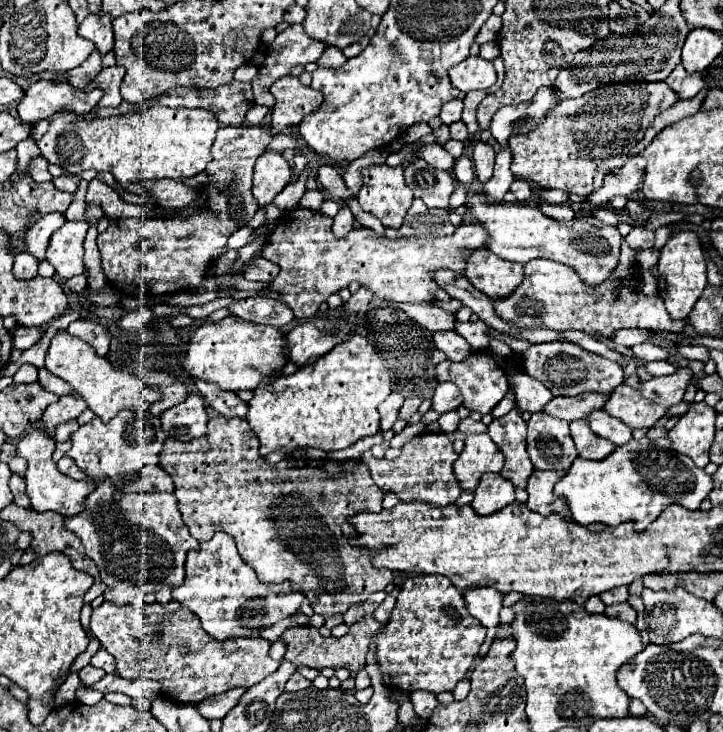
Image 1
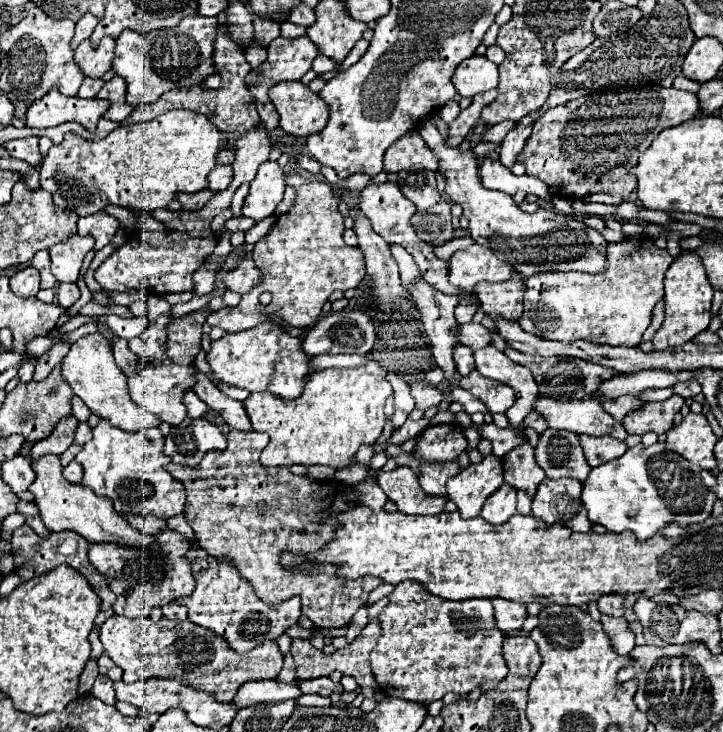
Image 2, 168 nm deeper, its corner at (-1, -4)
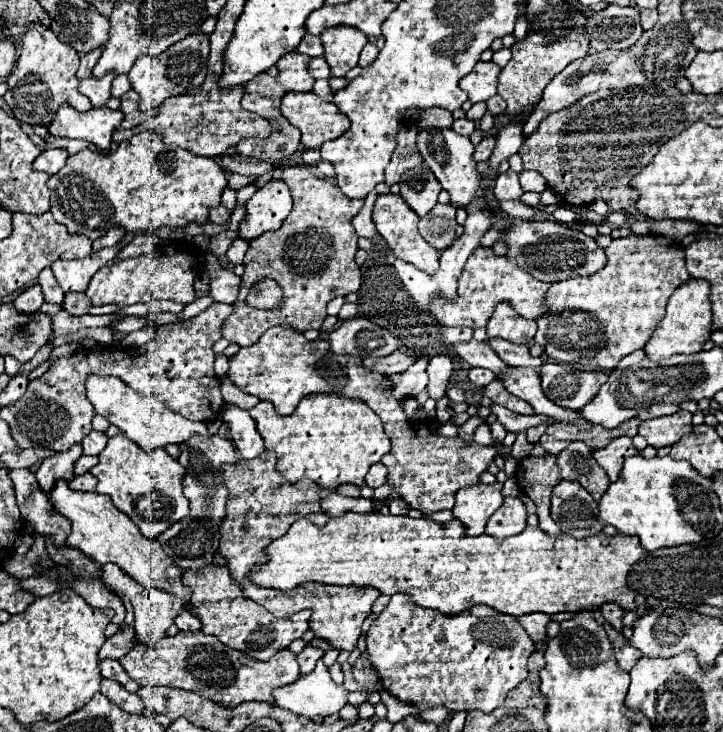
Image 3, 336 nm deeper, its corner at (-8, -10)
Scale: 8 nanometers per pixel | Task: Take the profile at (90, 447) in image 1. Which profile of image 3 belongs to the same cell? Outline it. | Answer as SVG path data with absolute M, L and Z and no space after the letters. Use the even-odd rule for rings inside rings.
M119 432L109 438L105 450L99 454L99 464L91 470L91 474L99 480L97 492L107 494L113 504L125 512L151 540L157 540L167 526L173 526L189 514L189 500L183 496L185 470L165 452L165 448L153 452L139 450L135 442Z

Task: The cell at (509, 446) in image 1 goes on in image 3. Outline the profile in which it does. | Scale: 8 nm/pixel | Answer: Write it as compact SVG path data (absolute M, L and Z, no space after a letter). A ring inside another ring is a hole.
M546 453L541 457L528 456L521 460L519 470L515 474L517 484L521 490L535 502L537 506L537 516L539 516L539 526L549 534L549 536L559 536L561 530L553 522L549 514L549 498L553 486L561 480L559 466L555 463L555 455Z

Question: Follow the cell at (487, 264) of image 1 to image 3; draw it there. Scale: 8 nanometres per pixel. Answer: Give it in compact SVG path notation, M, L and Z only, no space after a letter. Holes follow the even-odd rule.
M507 302L497 304L487 324L489 338L503 338L513 344L527 344L529 340L533 340L535 332L537 332L537 324L533 320L521 318Z

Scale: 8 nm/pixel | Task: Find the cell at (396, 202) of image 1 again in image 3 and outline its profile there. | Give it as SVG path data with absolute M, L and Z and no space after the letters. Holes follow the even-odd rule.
M395 194L379 196L373 206L373 222L397 258L417 266L419 270L425 270L427 274L433 274L439 268L439 252L423 240L423 236L417 230L419 216L405 204L401 196L395 196Z

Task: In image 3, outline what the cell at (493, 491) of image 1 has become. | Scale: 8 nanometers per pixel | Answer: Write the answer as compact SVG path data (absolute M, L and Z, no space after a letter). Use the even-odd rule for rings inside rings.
M505 498L501 508L489 518L485 532L495 538L509 538L527 526L527 510L519 498Z

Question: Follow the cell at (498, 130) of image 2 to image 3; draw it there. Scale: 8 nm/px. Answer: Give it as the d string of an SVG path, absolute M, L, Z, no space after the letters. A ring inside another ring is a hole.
M485 136L485 138L475 146L475 152L473 152L475 162L485 162L485 160L489 160L493 148L495 148L495 138L493 138L493 136Z

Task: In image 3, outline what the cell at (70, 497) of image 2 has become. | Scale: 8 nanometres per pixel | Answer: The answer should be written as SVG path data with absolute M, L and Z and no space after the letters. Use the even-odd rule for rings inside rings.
M65 480L57 482L51 492L53 508L71 522L71 534L67 546L81 550L85 556L93 558L97 564L117 564L125 574L143 584L145 588L159 588L171 592L171 578L167 578L167 568L173 560L163 552L157 540L143 538L143 532L115 508L111 498L97 492L73 492Z

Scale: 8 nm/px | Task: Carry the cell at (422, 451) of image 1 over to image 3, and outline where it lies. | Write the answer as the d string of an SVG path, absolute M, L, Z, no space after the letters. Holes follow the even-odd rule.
M471 416L463 426L461 426L461 432L459 432L459 436L463 438L463 440L467 440L467 442L471 442L473 440L473 430L479 426L479 424L483 424L485 420L481 418L481 416Z

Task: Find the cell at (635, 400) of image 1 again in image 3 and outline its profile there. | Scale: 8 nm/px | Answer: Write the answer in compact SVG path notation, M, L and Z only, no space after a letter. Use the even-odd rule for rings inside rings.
M679 410L673 416L661 416L661 418L641 422L639 436L643 436L649 442L649 446L663 448L663 446L673 446L675 440L683 438L691 430L693 430L691 414Z

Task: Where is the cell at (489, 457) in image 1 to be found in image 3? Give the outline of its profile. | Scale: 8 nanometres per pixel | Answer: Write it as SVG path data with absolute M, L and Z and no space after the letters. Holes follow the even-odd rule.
M477 484L457 492L451 512L465 526L467 536L479 536L485 532L487 520L501 504L501 484Z

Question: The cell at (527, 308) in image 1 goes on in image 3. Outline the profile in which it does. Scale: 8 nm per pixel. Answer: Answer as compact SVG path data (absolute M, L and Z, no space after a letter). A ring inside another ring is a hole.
M629 234L625 238L613 240L604 249L607 266L587 278L569 278L563 282L551 284L545 304L549 312L539 318L535 342L545 346L549 358L561 364L579 364L585 366L583 370L615 370L619 360L639 348L645 346L647 338L659 324L665 314L665 306L669 296L679 288L683 282L691 280L685 268L685 252L683 246L671 238L657 236L657 234Z

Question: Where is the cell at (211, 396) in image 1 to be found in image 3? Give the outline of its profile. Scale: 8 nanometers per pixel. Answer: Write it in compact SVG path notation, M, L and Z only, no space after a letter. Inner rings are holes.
M227 404L221 412L221 418L229 424L231 428L231 436L233 442L241 454L241 458L245 460L253 460L257 456L263 454L263 438L259 436L253 418L249 416L247 410L241 410L237 406Z

